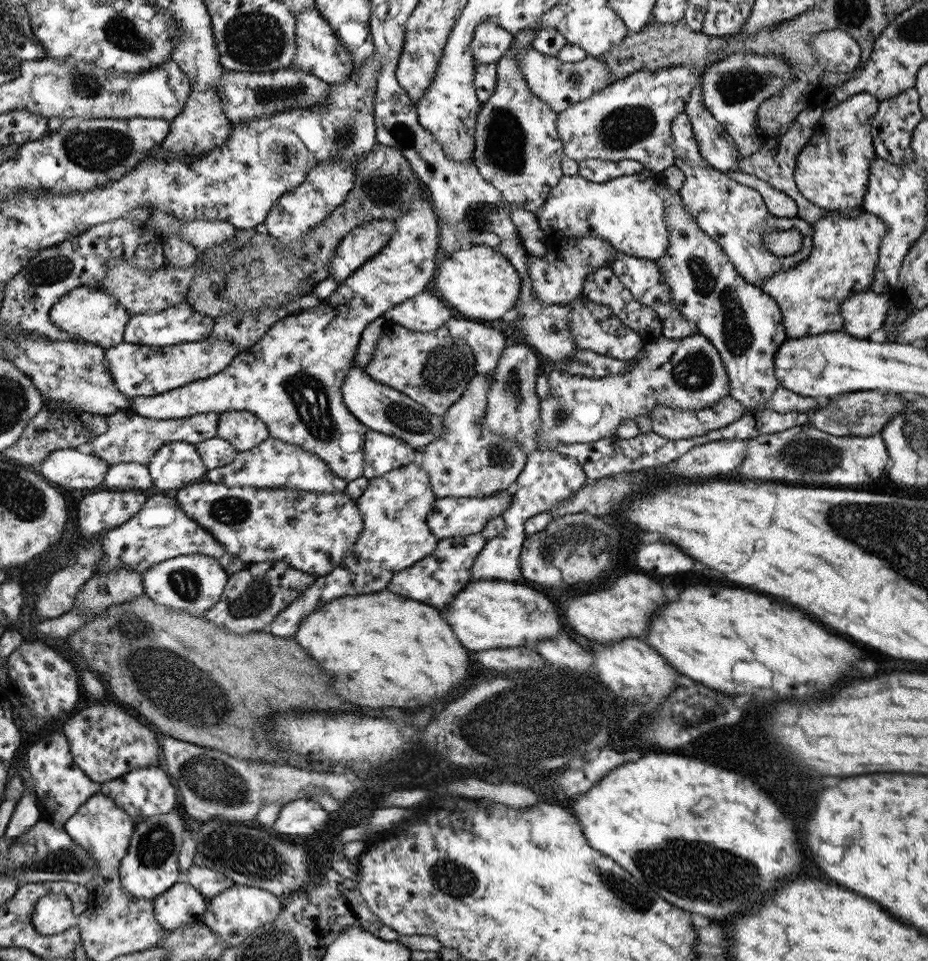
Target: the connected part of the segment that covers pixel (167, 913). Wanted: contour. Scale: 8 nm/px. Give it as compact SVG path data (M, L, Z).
M182 878L152 901L157 920L169 931L202 921L208 898Z

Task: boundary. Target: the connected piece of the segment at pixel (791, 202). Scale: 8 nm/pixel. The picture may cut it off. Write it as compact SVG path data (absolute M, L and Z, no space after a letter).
M741 170L732 172L724 172L732 180L737 180L740 184L745 184L754 190L757 190L765 200L765 205L770 214L782 218L792 218L797 216L797 201L790 195L775 189L765 180L758 178L750 173L744 173Z

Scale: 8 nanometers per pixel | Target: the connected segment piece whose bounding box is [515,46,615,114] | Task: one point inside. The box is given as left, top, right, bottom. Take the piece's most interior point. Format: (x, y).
(560, 85)

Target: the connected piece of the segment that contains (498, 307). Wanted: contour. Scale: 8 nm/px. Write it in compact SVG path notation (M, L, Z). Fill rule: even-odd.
M470 244L445 258L434 280L436 294L464 319L498 320L516 308L521 290L521 276L514 265L495 246Z

